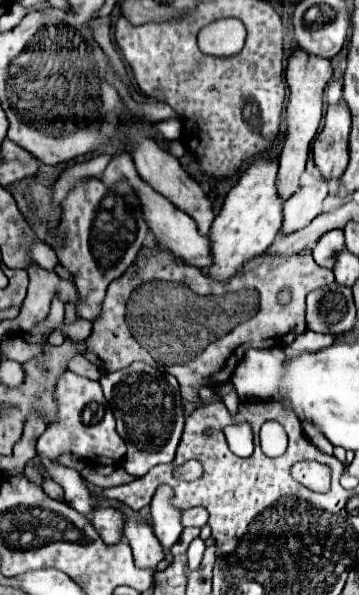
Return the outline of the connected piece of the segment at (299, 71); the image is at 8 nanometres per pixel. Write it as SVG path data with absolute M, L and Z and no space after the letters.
M295 50L295 54L289 58L285 80L289 86L289 102L287 102L287 134L285 134L285 144L279 156L279 180L277 188L283 200L287 200L299 186L299 176L305 170L309 146L319 130L319 122L323 116L323 90L327 82L331 80L331 64L325 58L313 58L305 54L303 50Z

